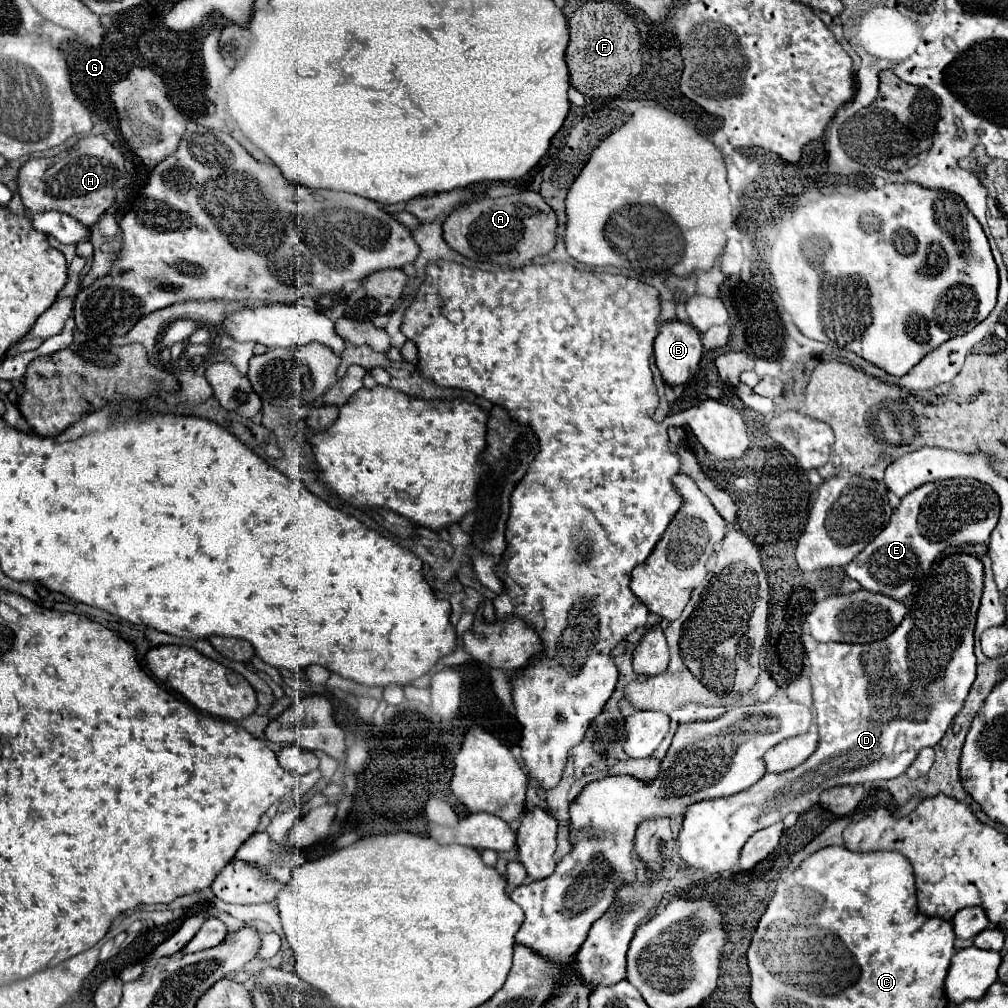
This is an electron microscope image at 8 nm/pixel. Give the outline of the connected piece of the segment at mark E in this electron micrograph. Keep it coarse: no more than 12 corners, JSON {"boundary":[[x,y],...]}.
{"boundary":[[975,479],[901,499],[845,573],[903,601],[917,575],[987,545],[999,499]]}

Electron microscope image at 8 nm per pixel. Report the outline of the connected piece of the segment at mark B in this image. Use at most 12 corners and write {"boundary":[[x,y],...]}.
{"boundary":[[679,319],[659,325],[655,361],[665,383],[697,373],[701,333]]}

